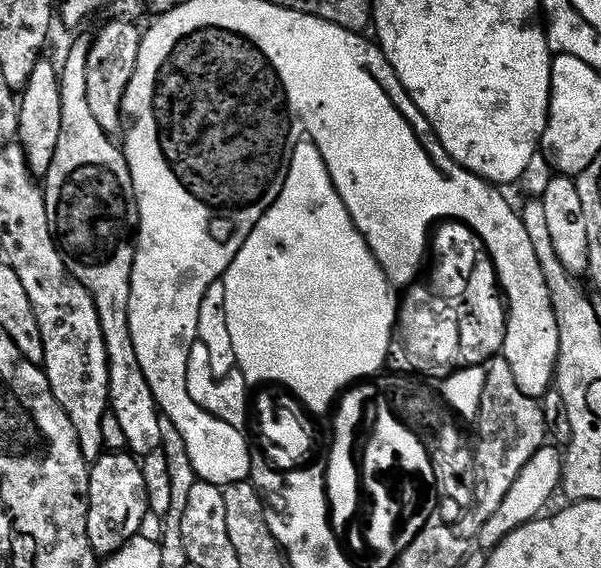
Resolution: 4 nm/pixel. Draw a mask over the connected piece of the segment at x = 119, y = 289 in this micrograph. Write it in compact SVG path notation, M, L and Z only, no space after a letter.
M86 37L80 38L68 50L60 71L62 96L62 132L54 164L43 179L46 216L52 239L60 250L66 268L92 294L98 320L102 324L102 340L106 340L106 356L110 372L108 401L110 412L118 416L118 425L126 435L128 450L133 455L145 456L160 449L162 417L142 376L138 352L134 352L134 336L130 336L130 292L132 269L136 259L134 239L138 234L136 193L123 149L116 146L86 104L86 64L92 47Z

